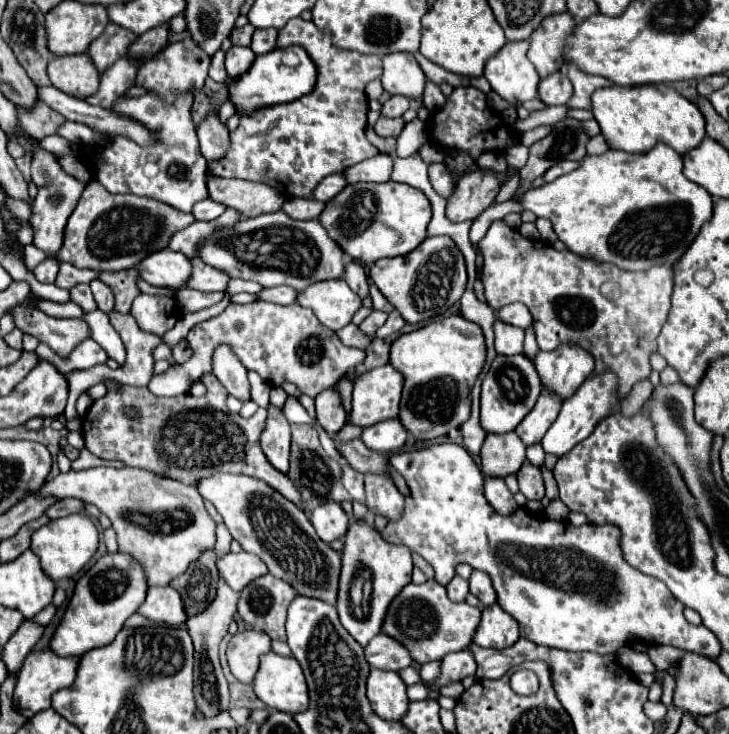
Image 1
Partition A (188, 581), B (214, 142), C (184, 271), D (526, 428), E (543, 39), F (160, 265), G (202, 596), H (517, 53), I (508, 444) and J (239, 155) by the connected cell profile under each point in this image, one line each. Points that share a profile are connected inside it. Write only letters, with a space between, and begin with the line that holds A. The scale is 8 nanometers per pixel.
A G
B
C F
D
E
H
I
J

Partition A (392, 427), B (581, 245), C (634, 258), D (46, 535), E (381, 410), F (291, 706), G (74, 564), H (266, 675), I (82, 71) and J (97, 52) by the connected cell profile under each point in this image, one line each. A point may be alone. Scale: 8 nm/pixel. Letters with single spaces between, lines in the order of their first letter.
A
B C
D G
E
F H
I
J

